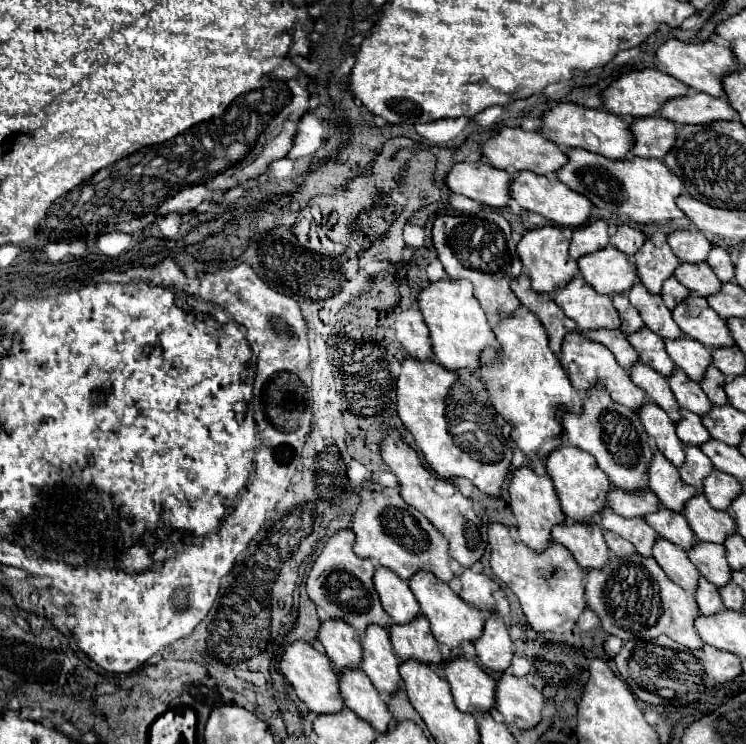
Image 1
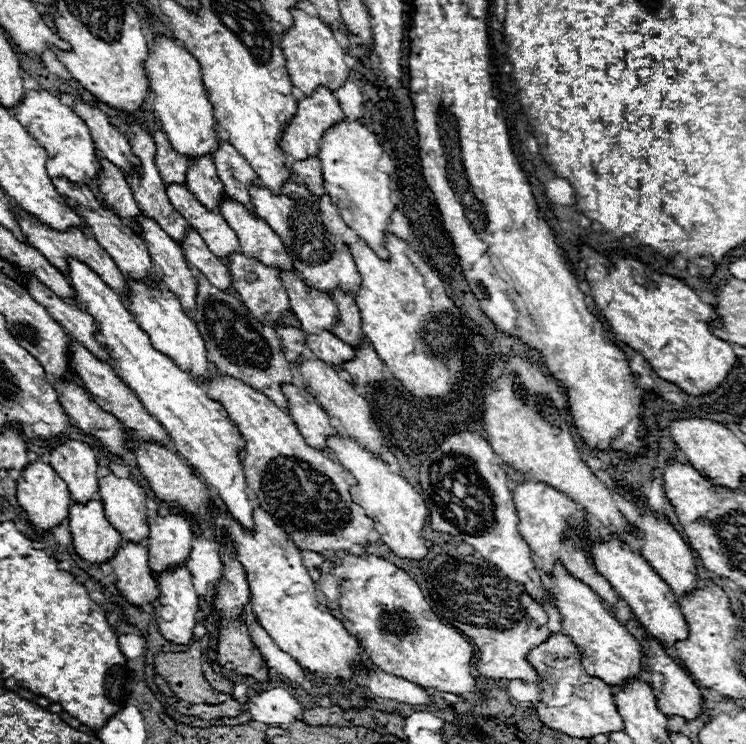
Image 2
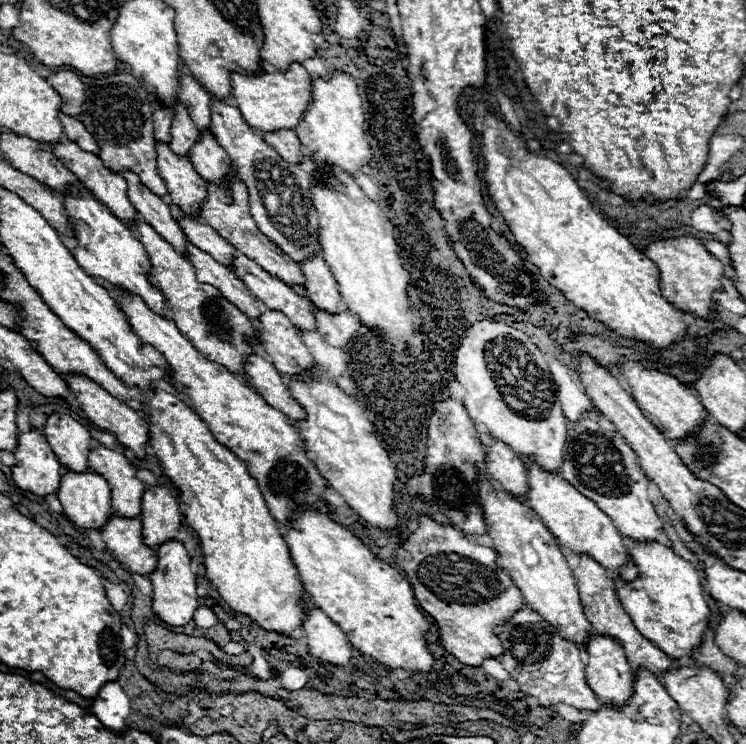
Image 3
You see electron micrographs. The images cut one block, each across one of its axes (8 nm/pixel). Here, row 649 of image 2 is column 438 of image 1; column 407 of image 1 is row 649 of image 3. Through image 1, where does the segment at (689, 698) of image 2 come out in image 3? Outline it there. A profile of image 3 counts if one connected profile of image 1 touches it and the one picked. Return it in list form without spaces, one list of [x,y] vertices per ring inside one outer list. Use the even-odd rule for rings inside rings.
[[[580,554],[580,564],[578,568],[574,570],[576,574],[576,584],[578,584],[578,590],[580,590],[580,598],[582,598],[582,604],[584,604],[584,612],[588,616],[588,622],[594,626],[596,632],[600,634],[608,634],[612,638],[616,638],[622,648],[624,648],[624,654],[630,662],[630,668],[636,670],[638,666],[644,666],[648,668],[650,672],[654,674],[660,674],[664,672],[666,668],[670,668],[672,664],[672,658],[666,656],[652,640],[644,638],[638,628],[634,626],[632,618],[626,614],[626,610],[620,606],[616,594],[614,594],[614,586],[612,586],[612,580],[608,578],[606,570],[596,562],[592,560],[588,554]]]

